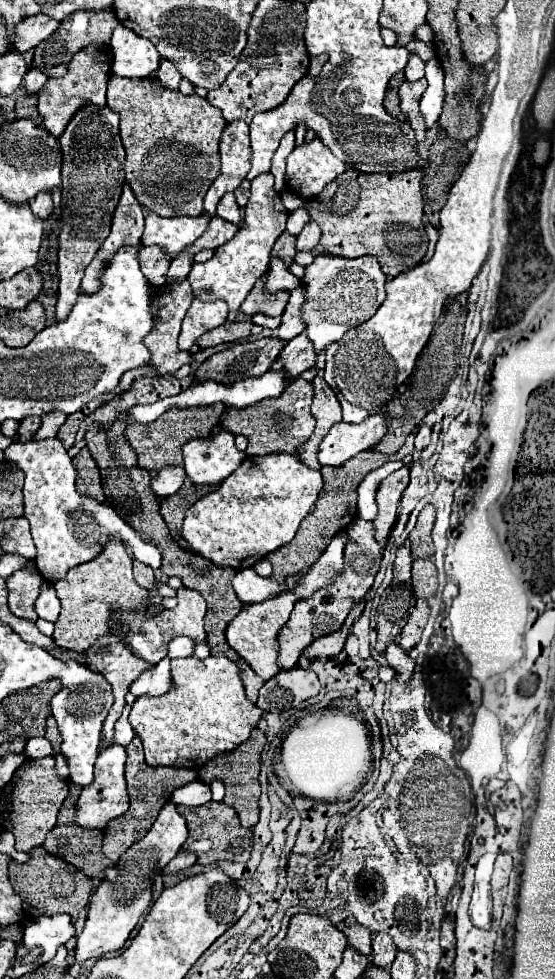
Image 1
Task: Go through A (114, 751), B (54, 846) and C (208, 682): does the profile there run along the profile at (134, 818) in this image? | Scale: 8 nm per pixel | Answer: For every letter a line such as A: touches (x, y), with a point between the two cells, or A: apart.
A: touches (126, 790)
B: touches (103, 851)
C: touches (159, 765)

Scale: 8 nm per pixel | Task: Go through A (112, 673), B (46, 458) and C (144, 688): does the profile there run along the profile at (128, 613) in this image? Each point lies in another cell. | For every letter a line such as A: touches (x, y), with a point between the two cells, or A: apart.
A: touches (129, 649)
B: touches (92, 558)
C: touches (157, 661)

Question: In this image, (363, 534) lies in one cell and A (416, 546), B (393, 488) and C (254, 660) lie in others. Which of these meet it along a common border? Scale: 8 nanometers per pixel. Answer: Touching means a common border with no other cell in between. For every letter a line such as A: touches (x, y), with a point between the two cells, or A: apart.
A: apart
B: touches (374, 534)
C: touches (276, 636)

